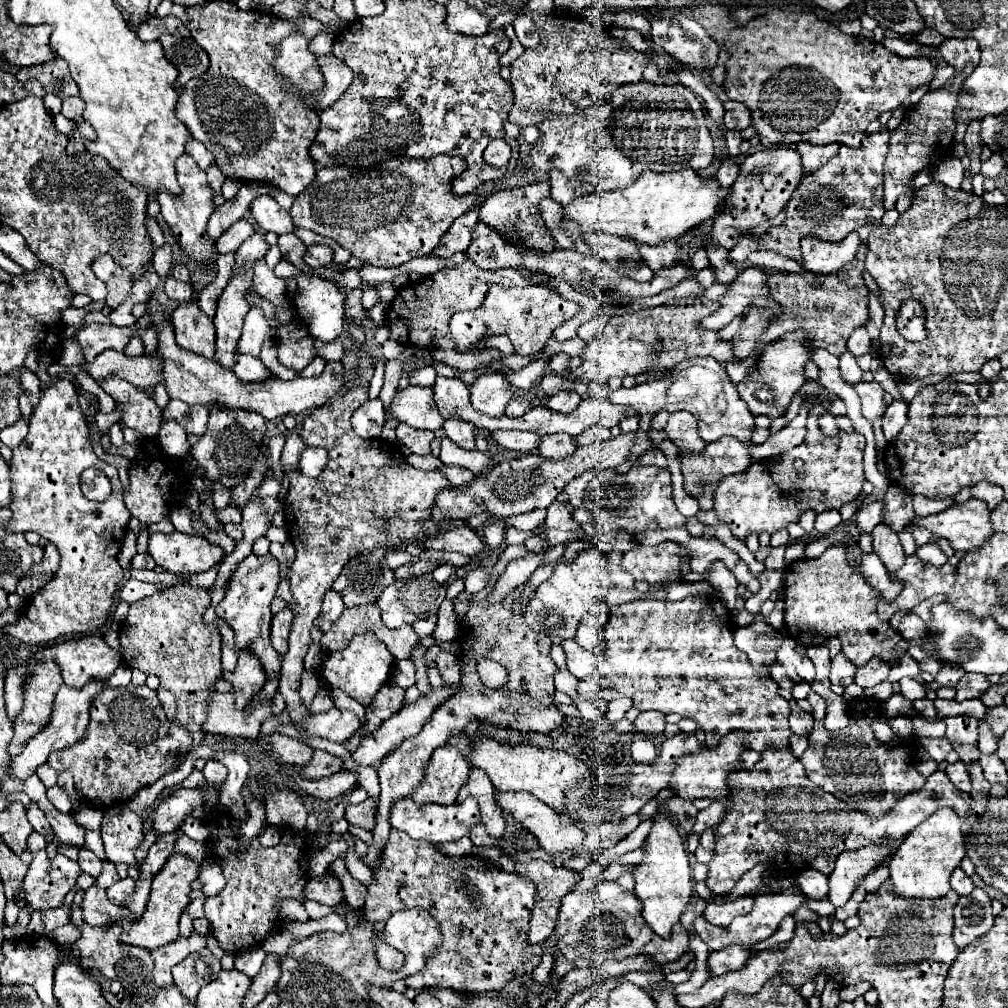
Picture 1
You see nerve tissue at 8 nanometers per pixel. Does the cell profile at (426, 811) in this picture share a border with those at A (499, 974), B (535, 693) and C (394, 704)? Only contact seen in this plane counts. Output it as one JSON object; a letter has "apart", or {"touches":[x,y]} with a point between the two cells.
{"A":{"touches":[414,837]},"B":{"touches":[392,807]},"C":"apart"}

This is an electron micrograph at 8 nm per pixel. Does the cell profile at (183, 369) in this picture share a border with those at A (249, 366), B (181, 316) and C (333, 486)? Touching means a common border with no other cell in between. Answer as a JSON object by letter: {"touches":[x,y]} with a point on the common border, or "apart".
{"A":{"touches":[250,382]},"B":{"touches":[182,347]},"C":{"touches":[327,400]}}

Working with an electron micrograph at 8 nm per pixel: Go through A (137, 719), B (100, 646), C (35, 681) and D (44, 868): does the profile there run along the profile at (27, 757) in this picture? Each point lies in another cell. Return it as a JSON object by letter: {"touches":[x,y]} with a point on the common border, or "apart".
{"A":{"touches":[85,728]},"B":{"touches":[85,684]},"C":{"touches":[45,728]},"D":"apart"}

